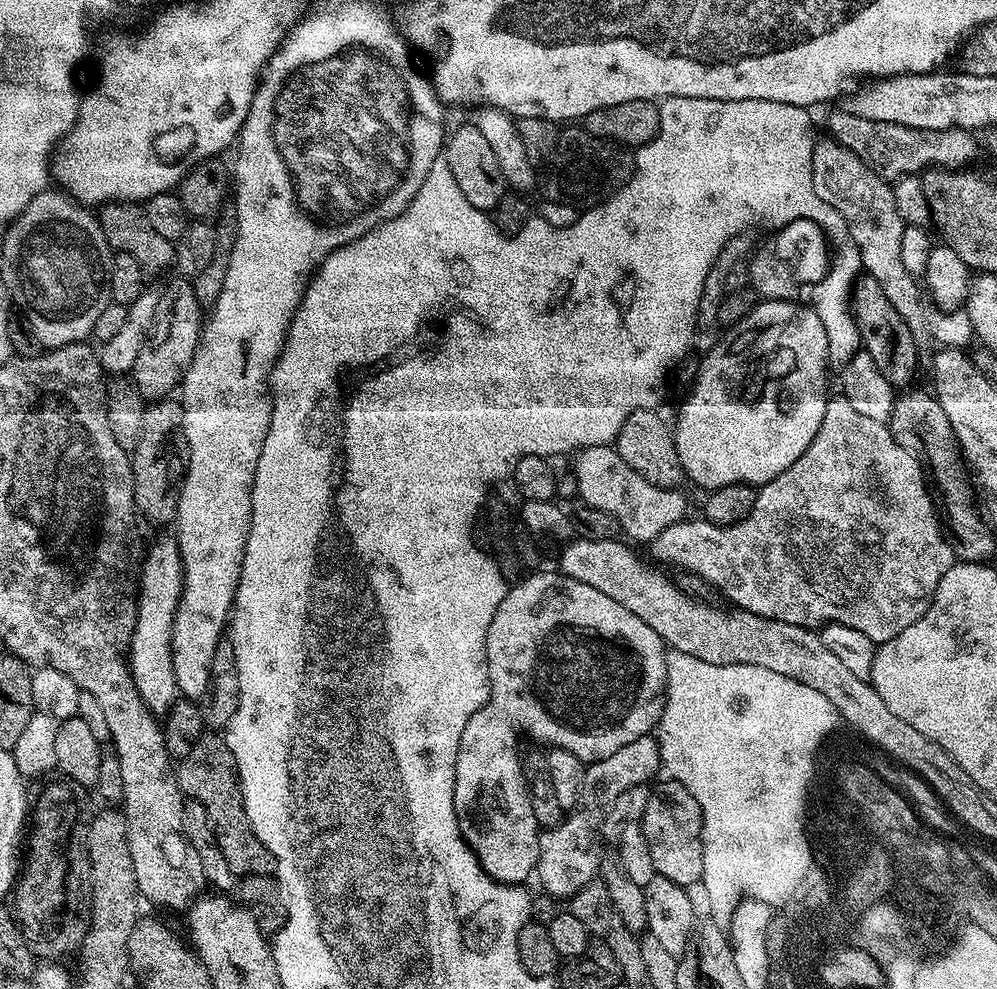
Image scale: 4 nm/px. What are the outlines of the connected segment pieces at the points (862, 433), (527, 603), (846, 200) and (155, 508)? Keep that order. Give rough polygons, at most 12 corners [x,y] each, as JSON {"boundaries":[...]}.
{"boundaries":[[[829,399],[742,522],[651,541],[737,609],[882,645],[954,563],[925,469]],[[525,575],[486,634],[454,814],[500,884],[537,871],[516,728],[579,760],[659,725],[664,639]],[[831,138],[813,143],[814,194],[912,333],[921,281],[902,266],[892,184]],[[149,403],[130,453],[137,513],[171,525],[188,473],[184,405]]]}

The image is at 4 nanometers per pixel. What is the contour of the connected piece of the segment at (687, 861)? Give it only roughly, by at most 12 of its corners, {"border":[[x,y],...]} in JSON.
{"border":[[675,782],[642,827],[657,876],[704,878],[704,815]]}

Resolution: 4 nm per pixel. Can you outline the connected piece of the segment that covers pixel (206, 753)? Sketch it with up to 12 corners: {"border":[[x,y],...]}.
{"border":[[223,735],[201,736],[175,774],[202,802],[233,877],[276,859],[244,809]]}

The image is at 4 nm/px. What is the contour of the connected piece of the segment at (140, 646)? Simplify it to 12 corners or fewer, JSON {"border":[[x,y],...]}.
{"border":[[175,539],[147,549],[130,667],[153,714],[178,698],[172,623],[184,592]]}

